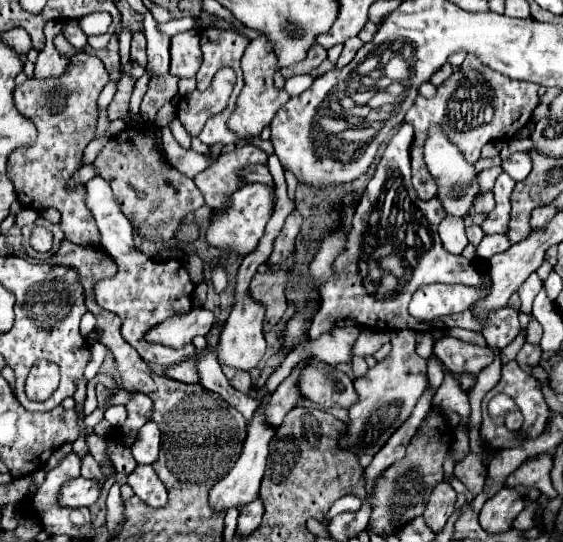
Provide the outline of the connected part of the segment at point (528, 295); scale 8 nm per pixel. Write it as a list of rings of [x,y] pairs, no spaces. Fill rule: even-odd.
[[[530,274],[526,278],[526,282],[518,288],[518,294],[520,294],[520,300],[522,300],[520,312],[530,312],[532,310],[532,302],[534,302],[534,298],[540,290],[542,290],[542,280],[538,278],[538,274]]]

